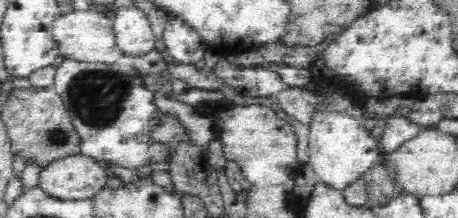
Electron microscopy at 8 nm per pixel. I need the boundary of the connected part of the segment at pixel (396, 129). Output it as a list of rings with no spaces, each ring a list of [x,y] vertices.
[[[396,114],[386,118],[377,133],[379,145],[384,155],[393,153],[402,143],[416,136],[421,129],[416,123],[409,121],[405,115]]]

